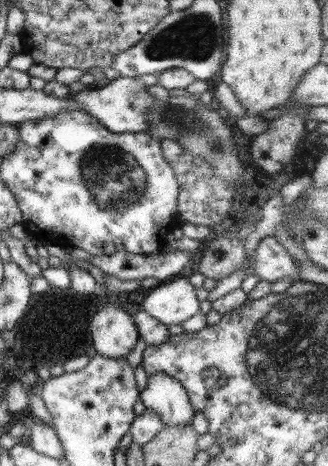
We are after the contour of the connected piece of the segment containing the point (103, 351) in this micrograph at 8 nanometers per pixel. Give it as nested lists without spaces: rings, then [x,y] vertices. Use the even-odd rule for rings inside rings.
[[[104,303],[90,314],[88,328],[92,346],[102,357],[125,358],[138,339],[132,315],[112,303]]]

